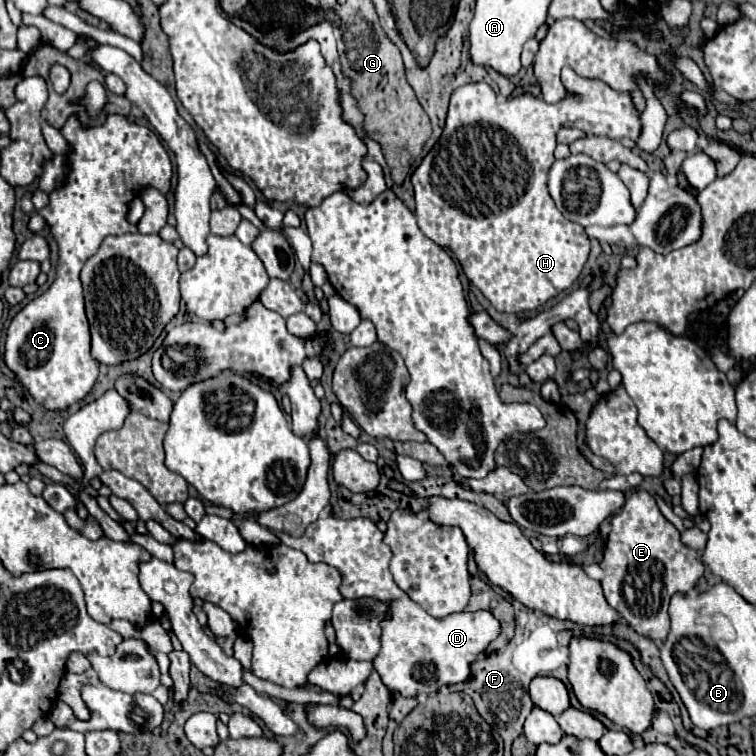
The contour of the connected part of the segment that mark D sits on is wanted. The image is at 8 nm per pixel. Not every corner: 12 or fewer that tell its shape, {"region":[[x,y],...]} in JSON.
{"region":[[371,519],[277,533],[339,569],[345,599],[387,605],[375,671],[403,697],[471,675],[491,611],[433,619],[397,587]]}

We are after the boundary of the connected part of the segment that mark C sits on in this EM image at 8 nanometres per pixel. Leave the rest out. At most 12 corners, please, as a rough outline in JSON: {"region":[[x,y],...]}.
{"region":[[123,115],[59,129],[69,173],[37,213],[55,281],[5,363],[47,409],[93,387],[81,267],[139,189],[171,189],[159,137]]}

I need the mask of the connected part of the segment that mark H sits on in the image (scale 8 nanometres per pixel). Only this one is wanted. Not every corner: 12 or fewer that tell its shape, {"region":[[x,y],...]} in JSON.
{"region":[[455,89],[411,175],[419,229],[501,313],[589,257],[547,191],[555,133],[639,137],[627,93]]}

